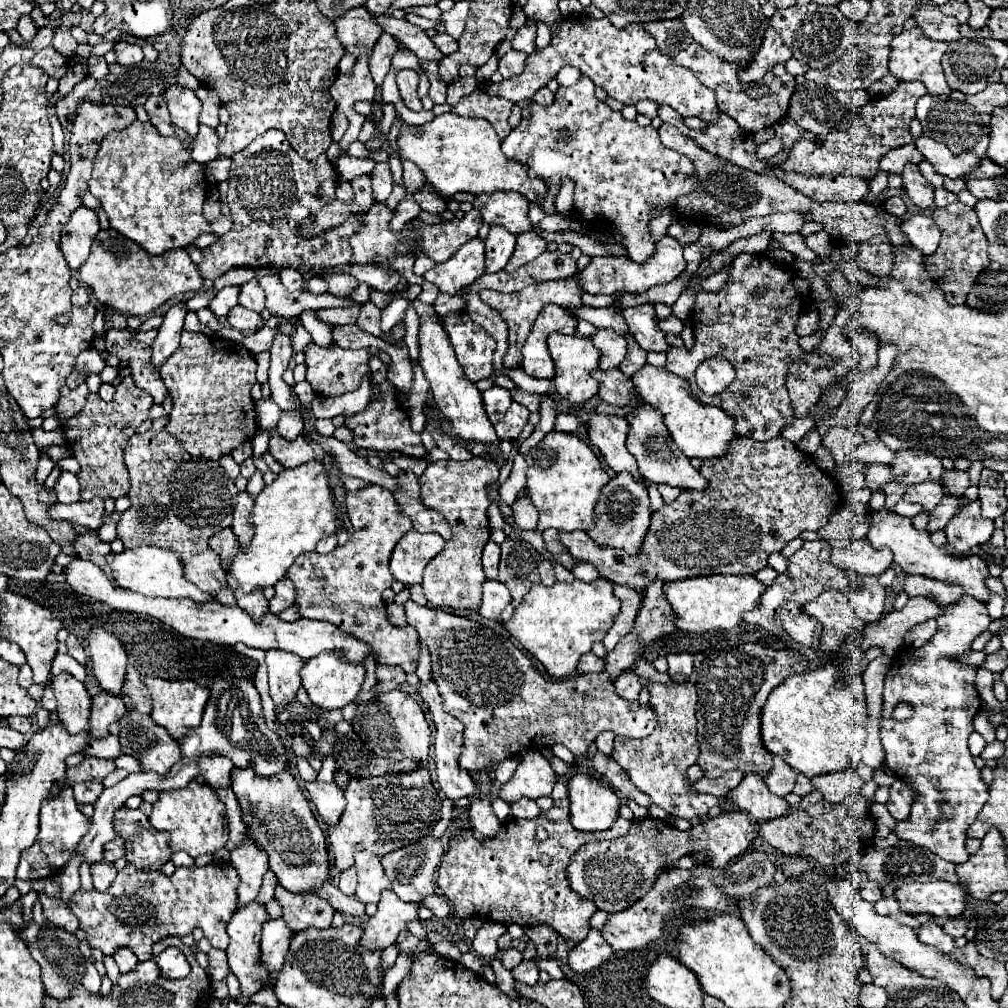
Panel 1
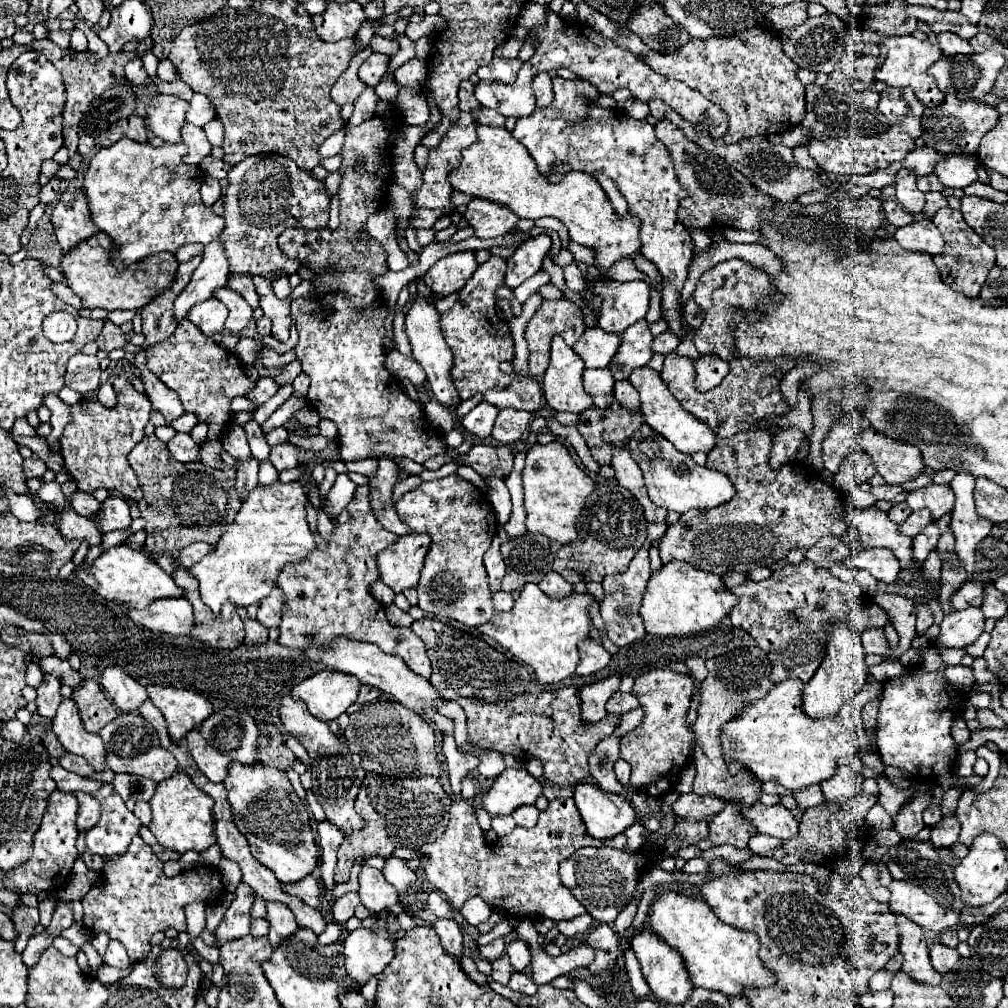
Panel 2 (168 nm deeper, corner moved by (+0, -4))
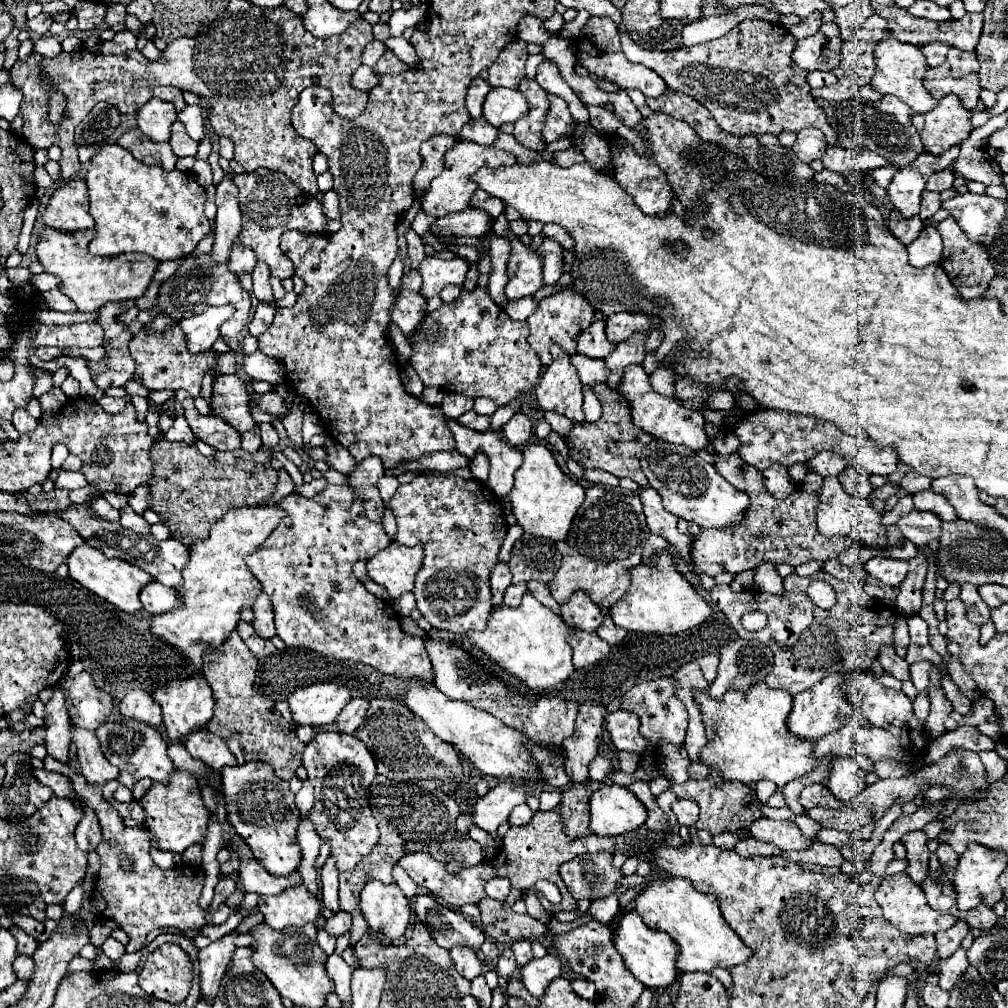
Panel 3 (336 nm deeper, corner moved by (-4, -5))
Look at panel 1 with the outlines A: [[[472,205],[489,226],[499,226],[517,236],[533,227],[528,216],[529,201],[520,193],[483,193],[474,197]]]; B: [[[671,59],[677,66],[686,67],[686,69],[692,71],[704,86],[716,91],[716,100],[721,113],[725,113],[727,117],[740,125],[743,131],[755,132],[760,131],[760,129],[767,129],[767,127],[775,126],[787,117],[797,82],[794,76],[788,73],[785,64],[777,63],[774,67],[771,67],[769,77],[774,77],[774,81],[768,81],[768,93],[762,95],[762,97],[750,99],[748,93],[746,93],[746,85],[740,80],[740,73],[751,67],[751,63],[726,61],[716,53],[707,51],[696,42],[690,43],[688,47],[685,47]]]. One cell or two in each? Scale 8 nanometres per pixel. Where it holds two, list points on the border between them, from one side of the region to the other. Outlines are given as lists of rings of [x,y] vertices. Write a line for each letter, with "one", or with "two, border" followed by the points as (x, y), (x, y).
A: one
B: one

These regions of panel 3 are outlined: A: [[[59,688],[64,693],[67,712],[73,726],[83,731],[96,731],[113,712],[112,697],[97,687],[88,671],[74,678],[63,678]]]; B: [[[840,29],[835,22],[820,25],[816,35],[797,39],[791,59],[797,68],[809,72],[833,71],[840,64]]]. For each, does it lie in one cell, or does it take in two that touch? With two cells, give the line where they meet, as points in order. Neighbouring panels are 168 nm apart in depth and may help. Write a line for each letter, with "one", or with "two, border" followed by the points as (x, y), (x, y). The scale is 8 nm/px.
A: one
B: one

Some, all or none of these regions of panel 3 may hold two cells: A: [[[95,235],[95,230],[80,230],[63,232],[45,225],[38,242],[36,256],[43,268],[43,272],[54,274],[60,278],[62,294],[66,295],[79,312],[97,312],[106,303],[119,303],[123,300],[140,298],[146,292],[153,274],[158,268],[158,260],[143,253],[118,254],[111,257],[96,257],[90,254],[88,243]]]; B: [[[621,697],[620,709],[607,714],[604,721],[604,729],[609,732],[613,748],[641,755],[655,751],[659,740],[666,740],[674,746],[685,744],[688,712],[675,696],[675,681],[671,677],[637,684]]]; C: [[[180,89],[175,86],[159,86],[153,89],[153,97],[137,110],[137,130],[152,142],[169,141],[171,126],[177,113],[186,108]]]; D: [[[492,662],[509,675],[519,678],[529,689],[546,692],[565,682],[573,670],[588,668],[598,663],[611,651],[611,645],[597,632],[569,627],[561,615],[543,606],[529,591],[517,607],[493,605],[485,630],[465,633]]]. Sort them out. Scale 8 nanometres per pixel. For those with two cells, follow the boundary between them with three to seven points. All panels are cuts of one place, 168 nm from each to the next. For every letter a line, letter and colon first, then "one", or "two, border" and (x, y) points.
A: one
B: two, border (620, 709), (632, 711), (637, 716), (640, 723), (639, 731), (650, 742), (649, 750)
C: two, border (153, 97), (159, 97), (169, 102), (176, 113)
D: two, border (573, 629), (568, 636), (567, 642), (572, 651), (574, 669)

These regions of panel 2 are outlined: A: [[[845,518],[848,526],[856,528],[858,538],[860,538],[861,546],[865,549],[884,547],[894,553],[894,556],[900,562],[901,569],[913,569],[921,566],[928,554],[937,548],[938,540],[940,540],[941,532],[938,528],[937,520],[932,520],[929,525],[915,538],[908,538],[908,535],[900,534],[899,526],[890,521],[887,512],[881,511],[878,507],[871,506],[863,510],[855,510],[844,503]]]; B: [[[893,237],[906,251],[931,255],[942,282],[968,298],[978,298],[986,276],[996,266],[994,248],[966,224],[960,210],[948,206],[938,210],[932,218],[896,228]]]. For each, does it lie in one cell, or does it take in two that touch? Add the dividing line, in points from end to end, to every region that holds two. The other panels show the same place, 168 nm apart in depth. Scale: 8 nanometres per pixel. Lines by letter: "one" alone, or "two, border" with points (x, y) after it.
A: two, border (913, 538), (911, 545), (912, 561), (916, 566)
B: two, border (931, 218), (943, 240), (941, 253), (932, 256)

